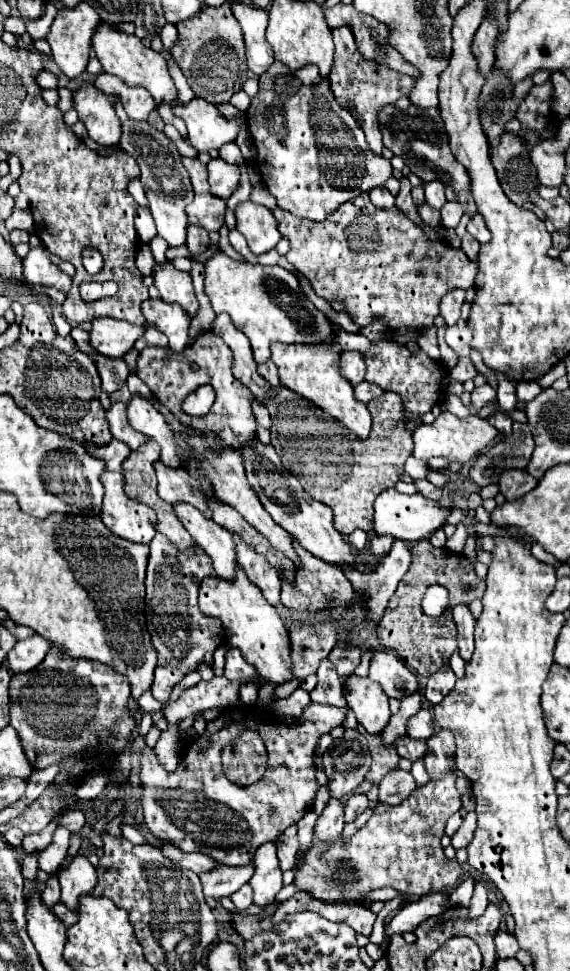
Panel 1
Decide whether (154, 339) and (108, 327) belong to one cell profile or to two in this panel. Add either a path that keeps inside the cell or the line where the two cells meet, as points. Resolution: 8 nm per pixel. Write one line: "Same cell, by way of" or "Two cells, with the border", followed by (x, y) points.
Two cells, with the border (135, 347), (136, 342), (140, 341), (145, 336), (145, 326)

